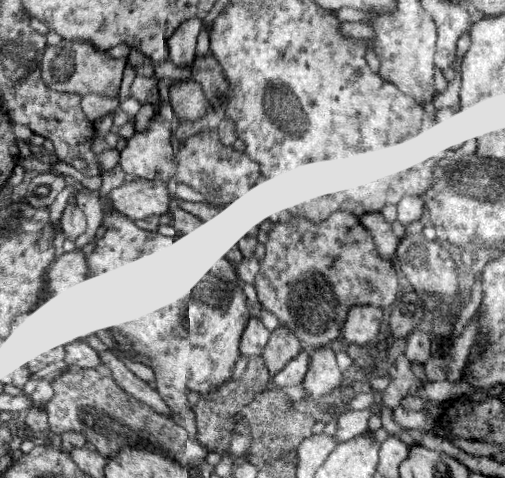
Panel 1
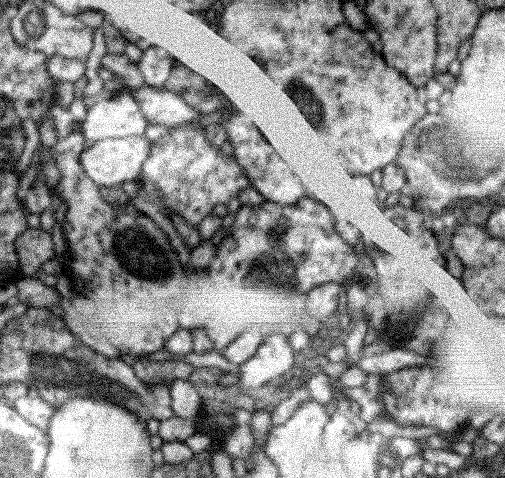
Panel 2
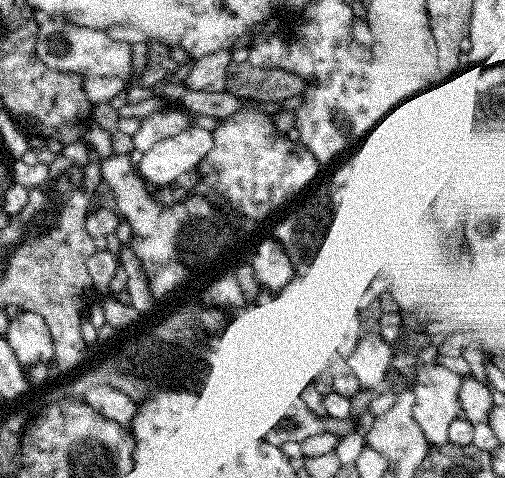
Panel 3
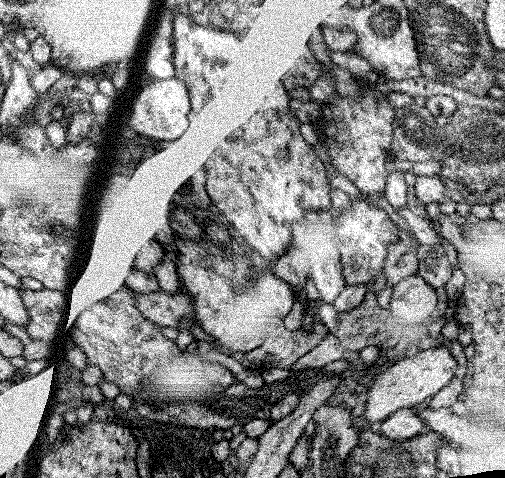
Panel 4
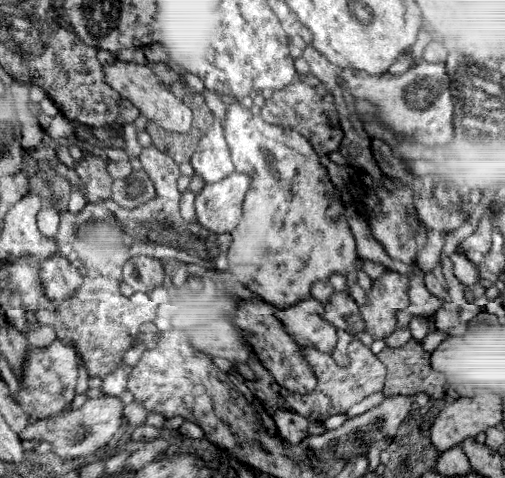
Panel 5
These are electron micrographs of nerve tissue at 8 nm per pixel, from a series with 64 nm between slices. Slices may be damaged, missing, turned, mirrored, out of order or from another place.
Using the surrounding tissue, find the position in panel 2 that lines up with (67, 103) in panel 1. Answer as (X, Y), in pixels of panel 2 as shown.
(33, 62)

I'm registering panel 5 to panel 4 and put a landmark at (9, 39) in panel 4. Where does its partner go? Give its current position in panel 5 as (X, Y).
(15, 93)

